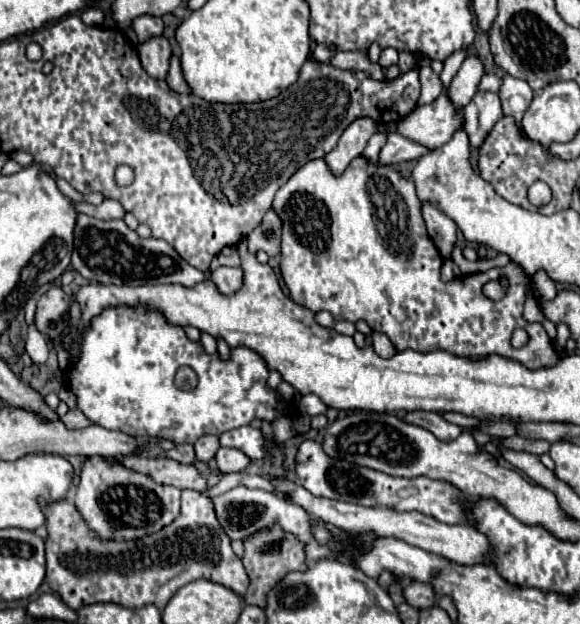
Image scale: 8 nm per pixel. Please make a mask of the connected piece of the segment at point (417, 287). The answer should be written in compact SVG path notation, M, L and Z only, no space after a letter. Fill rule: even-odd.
M358 155L356 159L352 159L352 163L346 167L346 171L342 175L334 175L328 167L328 163L324 159L314 159L304 163L288 181L286 185L282 185L272 201L272 209L274 213L282 219L282 239L280 239L280 271L282 271L282 279L286 283L286 287L290 289L290 297L294 303L310 309L310 311L318 311L318 309L326 309L330 311L330 315L334 317L334 321L352 321L356 323L358 319L364 319L374 331L382 331L390 337L390 341L394 343L396 349L414 349L414 351L450 351L450 353L502 353L502 357L514 357L516 361L522 361L528 369L538 369L542 365L554 365L554 361L558 361L558 353L554 349L554 345L550 343L550 337L546 335L544 327L540 323L528 323L522 317L524 311L524 301L526 301L526 285L528 285L528 277L524 275L524 271L516 265L516 263L508 263L506 267L494 267L488 269L484 273L474 273L474 275L462 275L454 281L444 283L440 279L440 265L442 265L442 255L438 253L438 249L434 247L434 243L430 241L428 233L426 233L426 225L422 221L422 213L420 213L420 201L416 197L416 189L414 183L410 179L404 179L400 171L396 171L392 165L382 165L382 163L370 163L364 155ZM502 275L506 275L510 279L510 287L508 293L500 299L500 301L490 301L484 293L482 293L482 285L486 281L492 279L500 279ZM524 327L530 335L530 341L522 347L522 349L514 349L510 345L510 337L512 331Z

